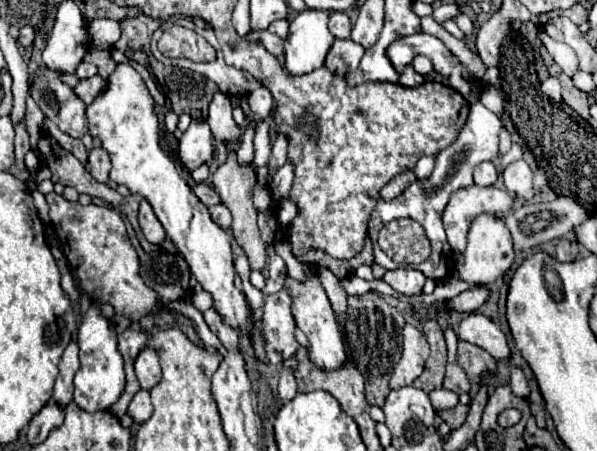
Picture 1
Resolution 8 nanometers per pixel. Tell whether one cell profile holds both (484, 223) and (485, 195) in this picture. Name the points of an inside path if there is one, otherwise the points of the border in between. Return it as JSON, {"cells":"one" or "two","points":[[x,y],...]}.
{"cells":"two","points":[[462,253],[466,248],[470,225],[479,214],[489,213],[504,217]]}

